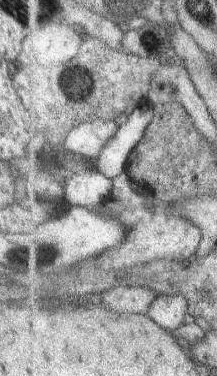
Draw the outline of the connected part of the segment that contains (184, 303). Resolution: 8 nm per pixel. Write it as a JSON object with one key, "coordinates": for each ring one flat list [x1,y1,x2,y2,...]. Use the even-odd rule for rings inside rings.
{"coordinates":[[169,293,159,296,149,312,161,326,169,330,177,330,187,322,187,314,191,313,191,302,187,295]]}

